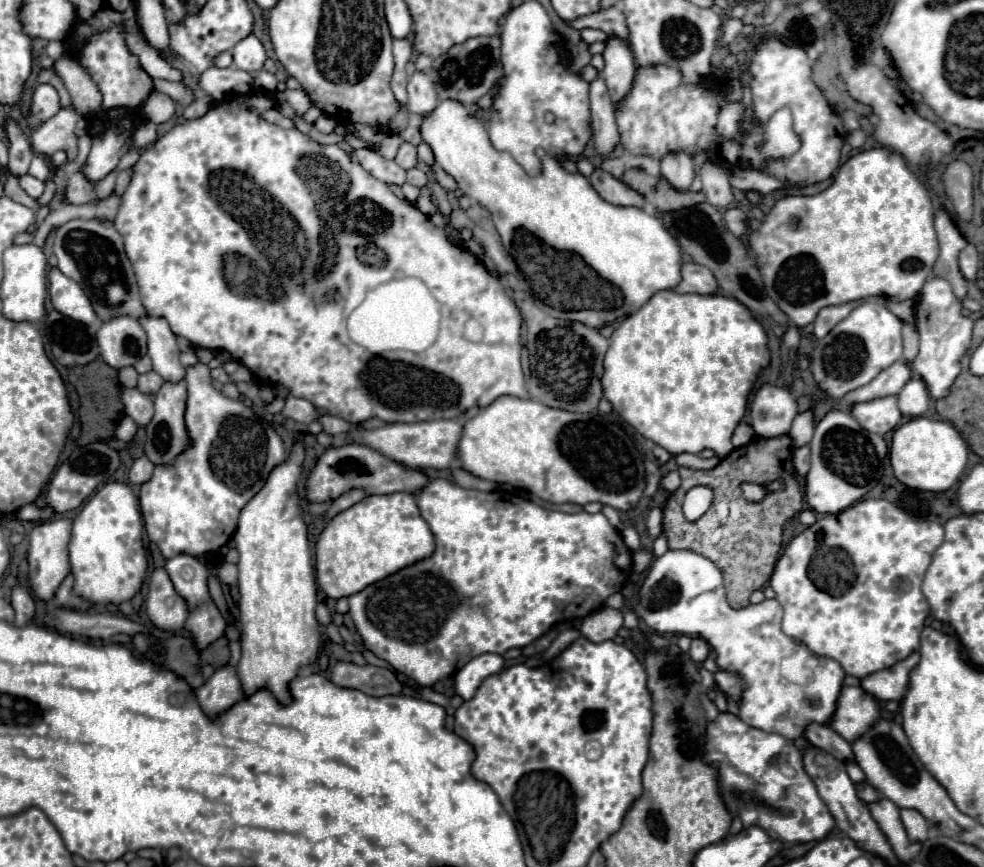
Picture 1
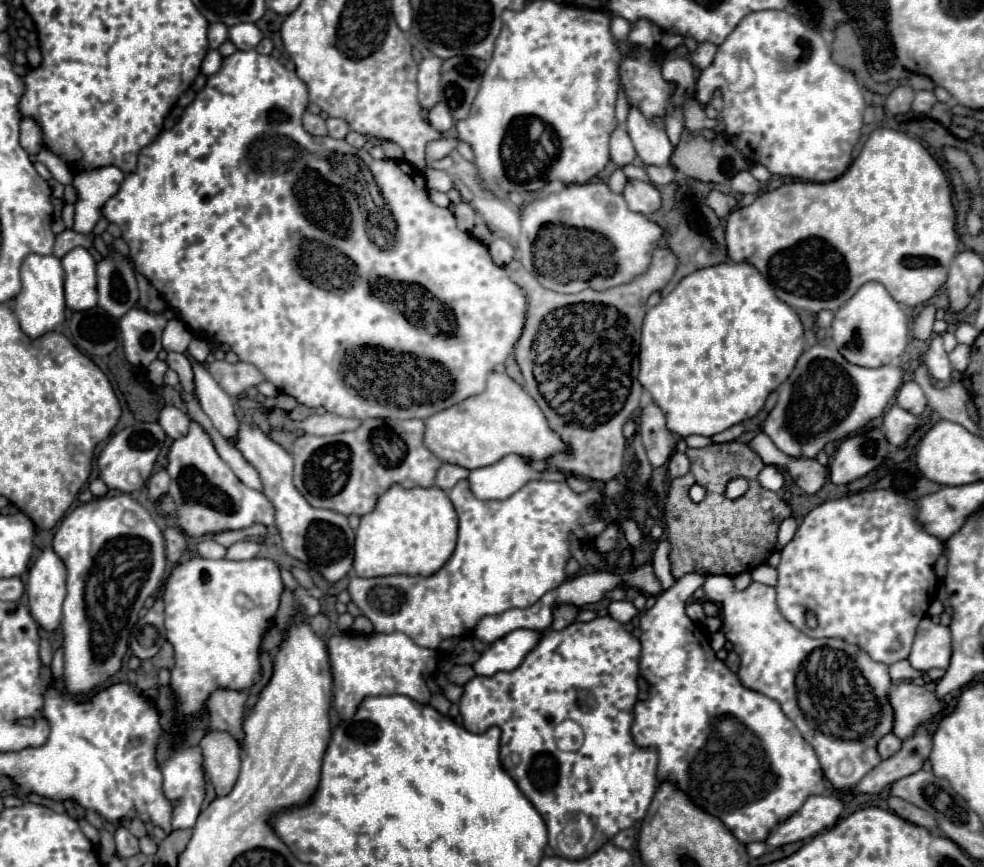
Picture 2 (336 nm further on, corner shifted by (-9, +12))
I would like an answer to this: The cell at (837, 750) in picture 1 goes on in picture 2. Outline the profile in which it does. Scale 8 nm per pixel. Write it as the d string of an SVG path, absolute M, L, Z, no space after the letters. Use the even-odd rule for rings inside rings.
M886 734L886 736L880 740L880 744L878 744L878 752L880 752L882 758L890 758L890 756L894 756L894 754L900 750L900 744L902 744L902 740L900 740L898 736Z

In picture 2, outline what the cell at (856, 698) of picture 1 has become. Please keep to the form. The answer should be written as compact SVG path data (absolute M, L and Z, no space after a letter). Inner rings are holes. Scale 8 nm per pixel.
M902 682L892 688L890 704L894 708L894 734L900 740L910 738L920 724L930 724L946 708L934 692L912 682Z

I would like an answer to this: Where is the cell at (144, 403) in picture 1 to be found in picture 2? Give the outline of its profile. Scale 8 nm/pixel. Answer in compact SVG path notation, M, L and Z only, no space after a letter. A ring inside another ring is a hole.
M166 406L166 408L160 412L158 424L164 428L164 432L166 432L172 440L176 440L176 438L184 436L184 432L188 432L190 416L188 416L186 412L182 412L180 408L176 408L176 406Z

